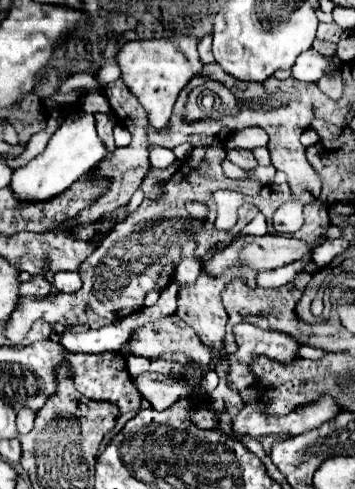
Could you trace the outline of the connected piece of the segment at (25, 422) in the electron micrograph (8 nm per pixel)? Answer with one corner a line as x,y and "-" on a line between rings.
22,408
22,410
18,412
18,416
16,416
16,430
18,430
20,436
24,436
24,434
28,434
28,432
32,430
34,416
36,416
36,414
34,414
30,408

